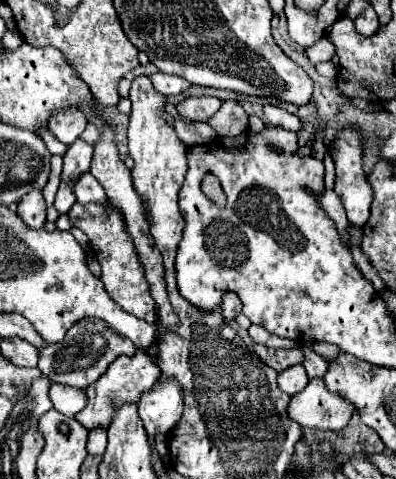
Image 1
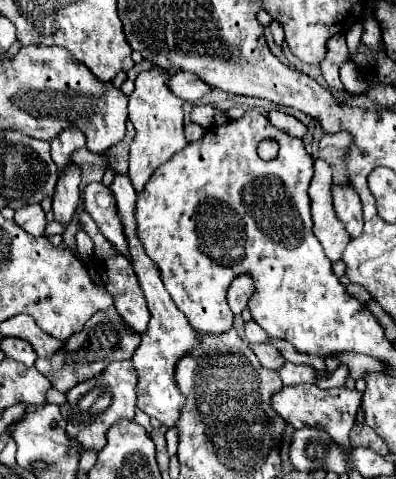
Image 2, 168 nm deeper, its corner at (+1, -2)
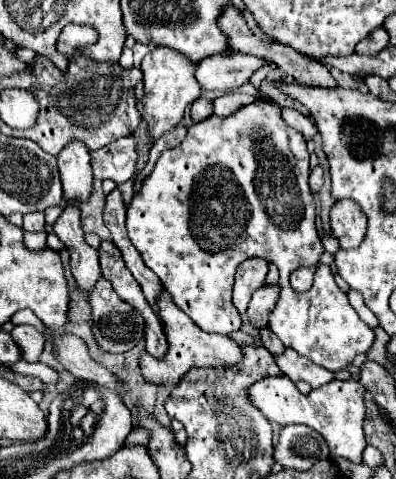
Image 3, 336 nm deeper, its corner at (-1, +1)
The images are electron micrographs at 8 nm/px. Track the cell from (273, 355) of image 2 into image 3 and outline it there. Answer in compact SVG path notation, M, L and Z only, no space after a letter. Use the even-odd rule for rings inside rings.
M262 327L260 329L260 339L262 339L262 345L272 353L272 355L280 355L286 347L284 343L278 339L278 335L270 329L270 327Z

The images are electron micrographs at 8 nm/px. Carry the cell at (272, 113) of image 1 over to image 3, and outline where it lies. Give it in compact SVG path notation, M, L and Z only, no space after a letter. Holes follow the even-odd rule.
M284 109L284 111L282 111L282 117L284 117L284 121L286 121L290 127L294 127L296 131L300 131L306 139L312 139L312 137L318 133L318 129L314 127L314 123L312 123L308 117L304 117L302 113L294 111L294 109Z

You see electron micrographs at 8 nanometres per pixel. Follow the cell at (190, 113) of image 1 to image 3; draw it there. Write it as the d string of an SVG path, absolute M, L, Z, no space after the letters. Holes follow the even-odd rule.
M198 97L198 99L192 103L192 107L190 107L190 115L192 115L192 121L194 121L194 123L210 117L212 111L214 111L214 109L212 109L212 101L206 99L206 97Z

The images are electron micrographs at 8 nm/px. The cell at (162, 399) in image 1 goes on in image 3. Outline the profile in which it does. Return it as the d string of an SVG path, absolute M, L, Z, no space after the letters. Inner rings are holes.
M166 291L162 293L158 305L160 305L160 319L164 323L164 333L166 333L166 339L170 341L170 353L166 353L166 361L154 361L154 357L148 357L148 353L142 353L140 367L144 377L150 383L176 387L180 377L190 367L230 367L242 361L242 347L236 341L232 341L228 335L214 335L214 333L202 331L186 313L182 313L174 305L174 301L170 301Z

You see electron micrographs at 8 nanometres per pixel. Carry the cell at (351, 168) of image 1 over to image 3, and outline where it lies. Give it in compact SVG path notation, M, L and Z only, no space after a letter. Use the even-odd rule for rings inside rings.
M352 201L334 203L330 211L332 235L338 239L342 249L358 247L366 233L366 215Z

